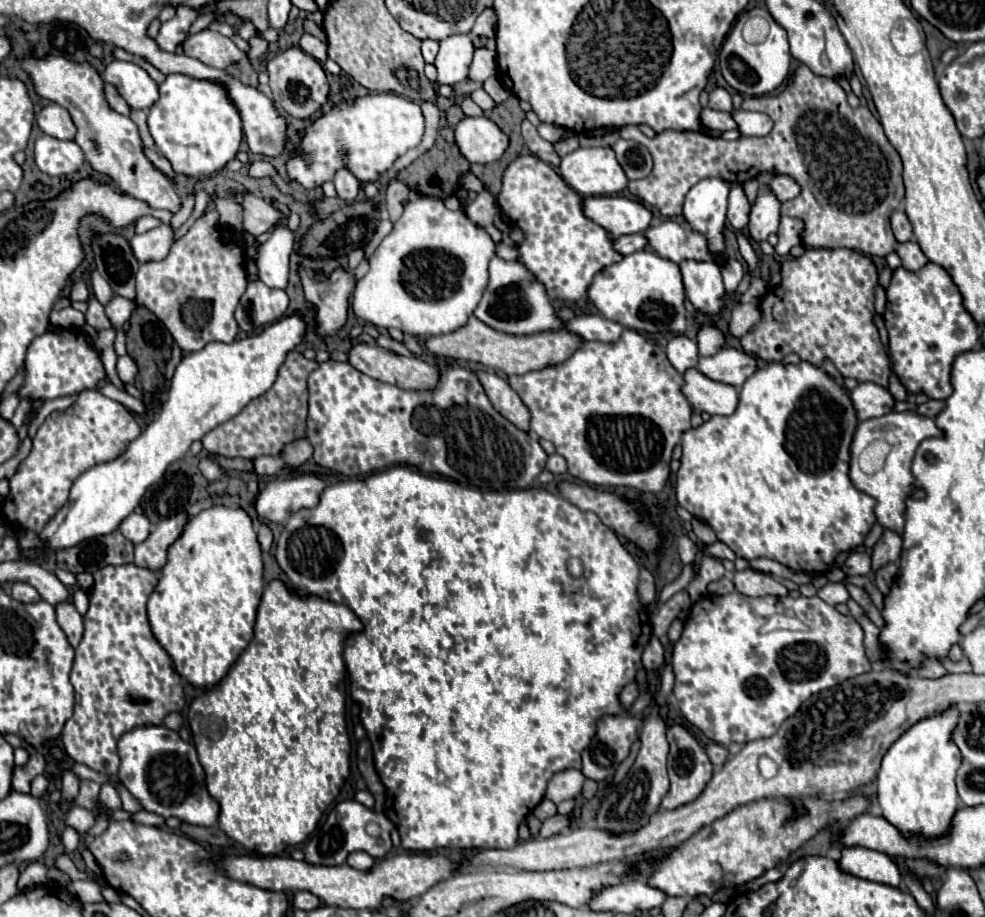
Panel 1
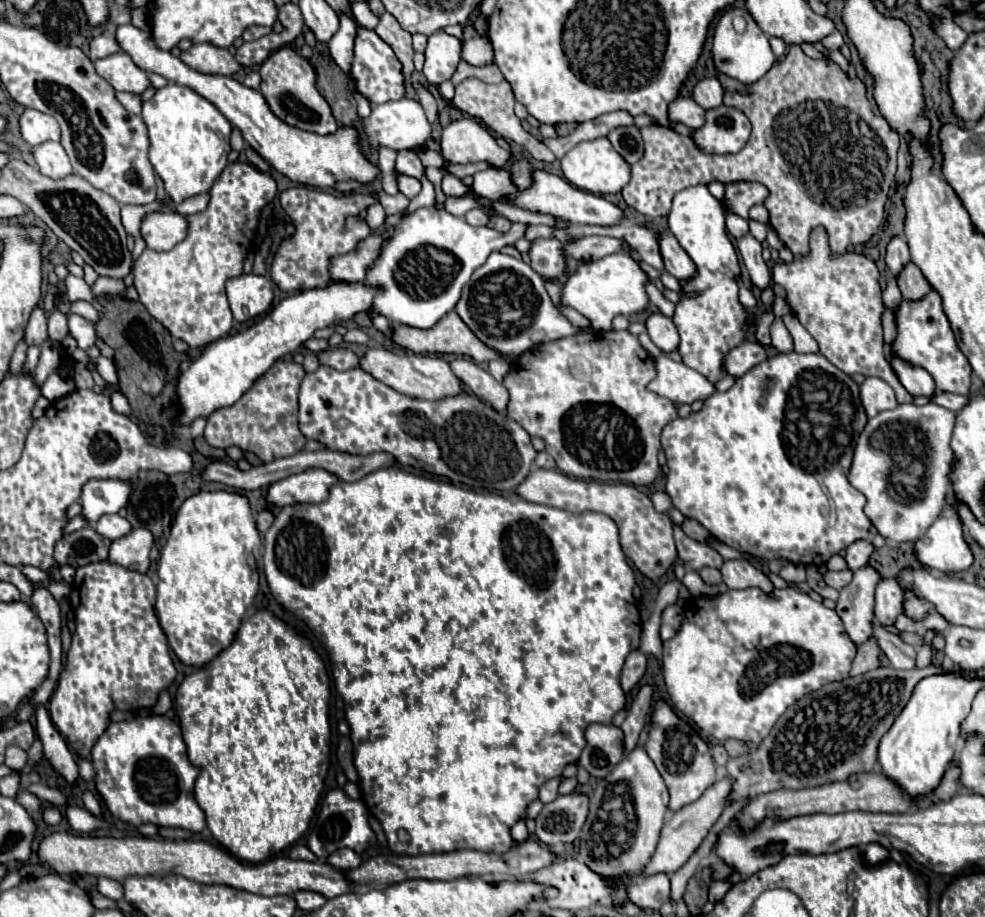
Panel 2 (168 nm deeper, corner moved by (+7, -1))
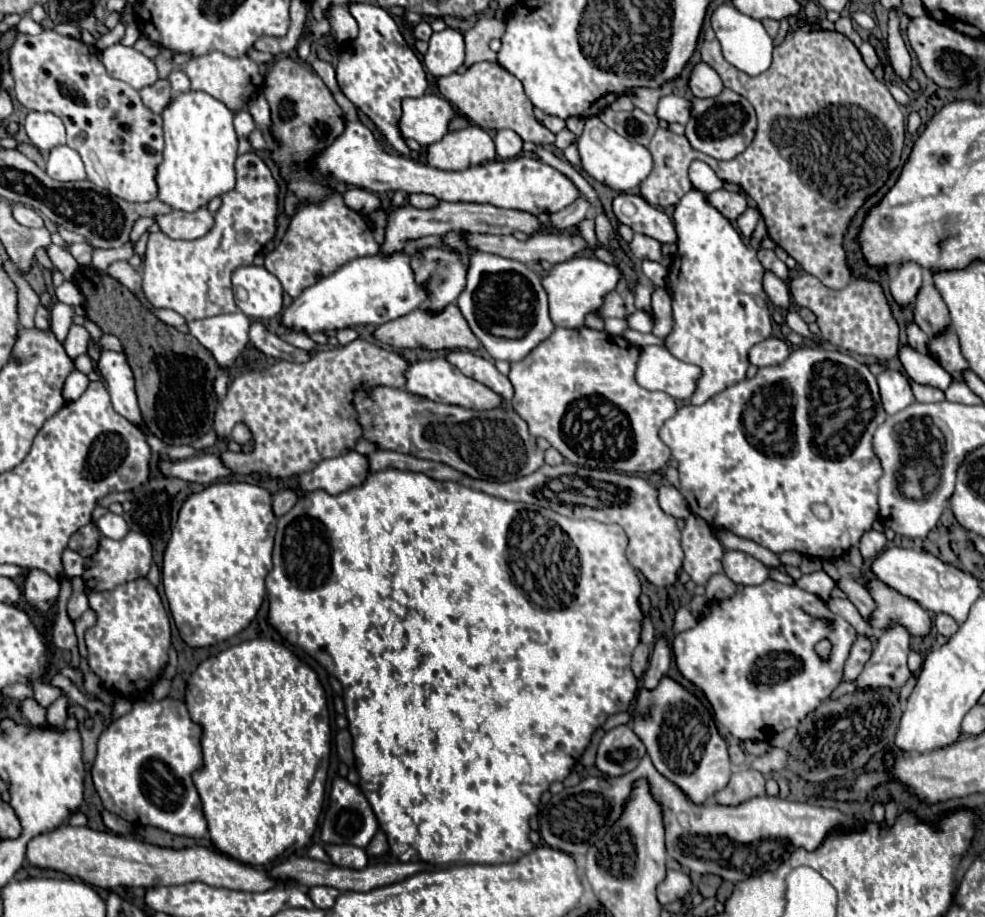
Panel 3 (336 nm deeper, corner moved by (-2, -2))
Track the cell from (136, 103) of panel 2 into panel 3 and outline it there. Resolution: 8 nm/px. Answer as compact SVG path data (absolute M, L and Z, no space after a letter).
M157 79L153 85L141 89L141 97L145 107L149 107L155 113L161 113L171 103L171 83L169 79Z

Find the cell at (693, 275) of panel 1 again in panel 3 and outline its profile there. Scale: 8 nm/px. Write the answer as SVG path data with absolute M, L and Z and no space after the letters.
M621 193L613 199L613 213L615 217L629 225L635 233L649 235L659 243L675 243L677 235L669 217L649 205L641 195Z

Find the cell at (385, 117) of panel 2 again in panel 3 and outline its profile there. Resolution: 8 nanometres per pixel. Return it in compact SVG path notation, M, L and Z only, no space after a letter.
M423 95L417 99L403 101L403 117L399 121L399 129L403 139L415 139L421 147L425 147L439 141L449 131L449 121L453 117L455 117L455 109L447 99L439 95Z

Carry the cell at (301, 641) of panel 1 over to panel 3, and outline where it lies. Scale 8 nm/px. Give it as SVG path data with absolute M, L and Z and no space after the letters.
M253 639L205 659L187 681L185 703L195 723L199 715L203 729L203 767L193 773L193 781L215 849L241 863L265 867L287 849L305 847L323 811L331 751L329 713L317 673L281 643Z

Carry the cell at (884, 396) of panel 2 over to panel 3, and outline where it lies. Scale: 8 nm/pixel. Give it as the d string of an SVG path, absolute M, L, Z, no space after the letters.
M887 369L881 375L877 375L877 381L879 381L881 401L883 401L883 407L885 407L887 415L903 411L905 407L915 403L911 385L909 385L909 381L903 373Z

